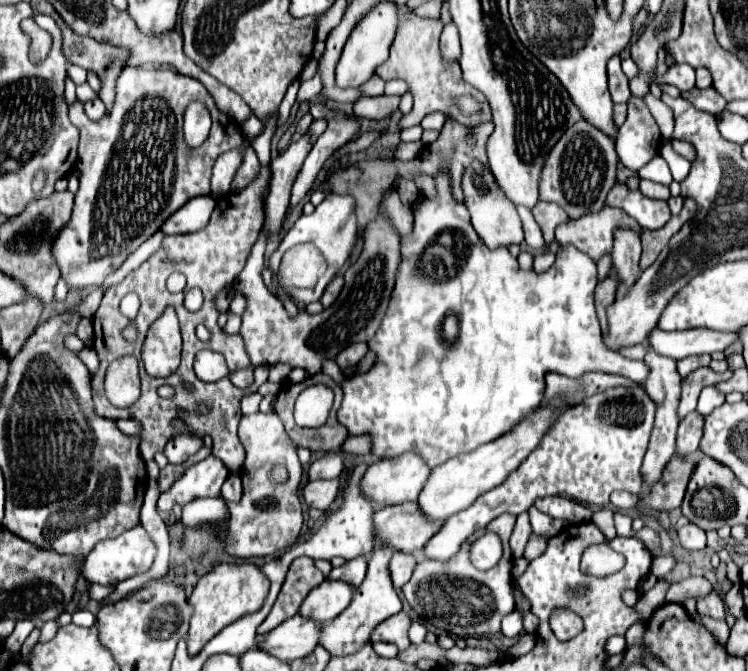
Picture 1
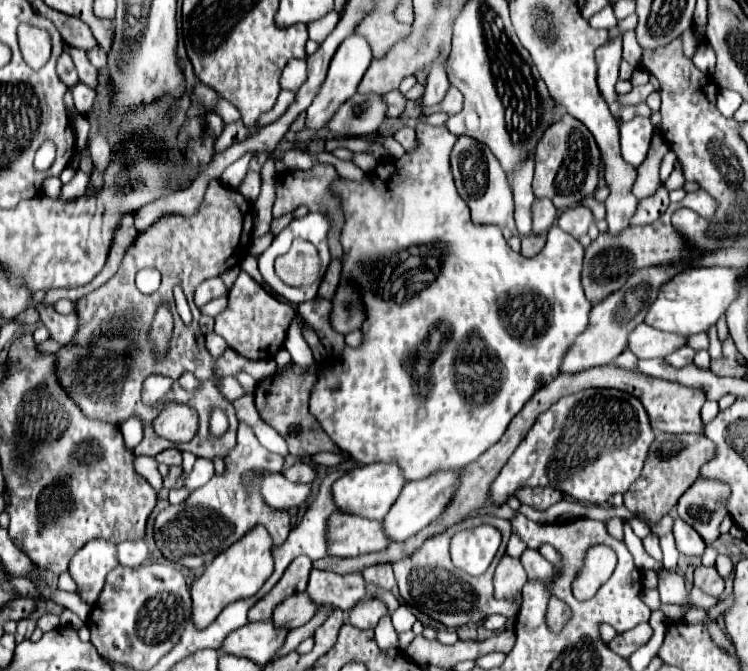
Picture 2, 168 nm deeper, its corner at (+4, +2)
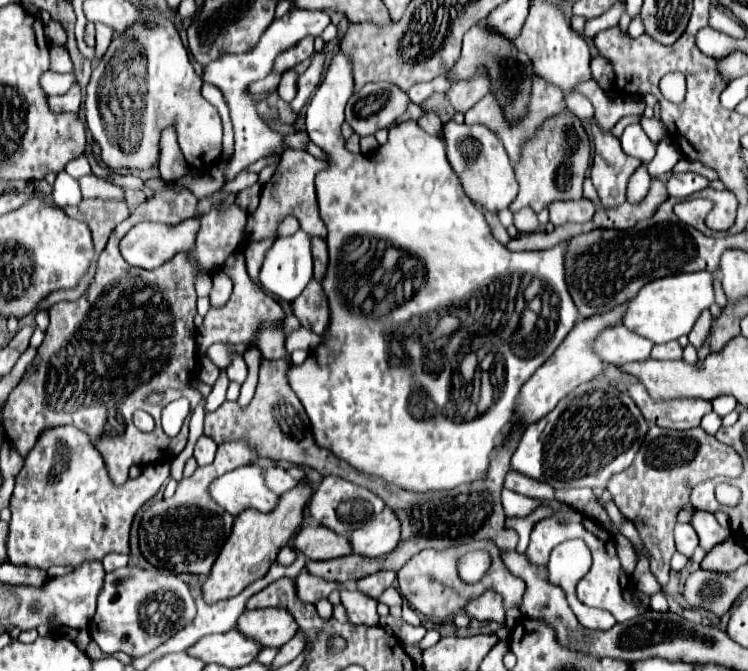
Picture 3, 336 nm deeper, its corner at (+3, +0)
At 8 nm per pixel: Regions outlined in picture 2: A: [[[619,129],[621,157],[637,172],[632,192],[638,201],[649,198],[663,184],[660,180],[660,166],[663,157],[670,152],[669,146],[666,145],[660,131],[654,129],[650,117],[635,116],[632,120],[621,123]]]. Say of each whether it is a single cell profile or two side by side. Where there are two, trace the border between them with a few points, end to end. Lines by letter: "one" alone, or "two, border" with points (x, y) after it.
A: two, border (655, 130), (651, 136), (649, 148), (644, 159), (635, 168)

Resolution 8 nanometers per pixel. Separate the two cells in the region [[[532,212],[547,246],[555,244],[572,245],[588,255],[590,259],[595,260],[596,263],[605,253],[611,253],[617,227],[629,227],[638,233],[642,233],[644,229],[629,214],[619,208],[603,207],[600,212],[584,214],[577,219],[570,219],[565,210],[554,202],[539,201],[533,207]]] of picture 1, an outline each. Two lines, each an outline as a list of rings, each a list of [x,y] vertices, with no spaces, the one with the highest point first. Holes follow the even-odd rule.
[[[539,201],[532,209],[533,217],[542,232],[543,239],[547,246],[556,244],[555,231],[565,221],[570,220],[570,216],[565,213],[554,202]]]
[[[603,207],[600,212],[584,214],[561,224],[555,231],[556,244],[572,245],[597,263],[605,253],[611,253],[617,227],[629,227],[638,233],[642,233],[644,229],[629,214],[619,208]]]

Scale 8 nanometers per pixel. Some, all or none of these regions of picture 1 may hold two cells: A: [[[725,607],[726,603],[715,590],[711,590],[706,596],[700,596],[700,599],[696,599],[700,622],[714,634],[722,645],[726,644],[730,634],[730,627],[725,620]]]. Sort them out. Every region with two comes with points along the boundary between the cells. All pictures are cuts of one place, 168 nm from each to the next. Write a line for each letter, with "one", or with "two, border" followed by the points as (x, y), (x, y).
A: two, border (698, 614), (708, 614), (714, 618), (724, 619)

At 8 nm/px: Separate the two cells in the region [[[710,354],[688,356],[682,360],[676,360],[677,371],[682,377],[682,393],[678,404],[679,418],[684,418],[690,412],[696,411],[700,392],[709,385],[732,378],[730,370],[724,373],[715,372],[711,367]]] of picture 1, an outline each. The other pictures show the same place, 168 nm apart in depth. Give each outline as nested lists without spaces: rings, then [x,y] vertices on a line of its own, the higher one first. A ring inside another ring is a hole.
[[[702,354],[697,356],[688,356],[688,358],[682,360],[676,360],[677,371],[682,378],[687,377],[691,372],[697,370],[697,368],[710,367],[712,361],[710,354]]]
[[[711,367],[697,368],[687,377],[682,378],[682,393],[680,404],[678,404],[679,418],[684,418],[690,412],[696,411],[700,392],[709,385],[716,385],[718,382],[732,378],[730,370],[724,373],[715,372]]]

